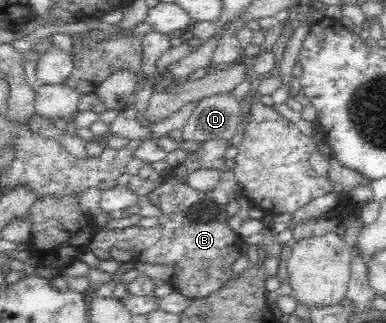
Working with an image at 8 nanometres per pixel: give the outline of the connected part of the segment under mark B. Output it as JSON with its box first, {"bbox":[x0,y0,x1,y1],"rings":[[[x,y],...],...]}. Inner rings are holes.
{"bbox":[89,140,244,298],"rings":[[[209,140],[202,144],[202,147],[197,151],[190,152],[189,158],[175,167],[175,176],[165,183],[161,183],[151,194],[149,201],[151,204],[161,209],[158,225],[151,228],[143,228],[137,225],[132,225],[126,228],[97,229],[96,232],[90,232],[89,248],[94,252],[95,256],[100,260],[115,260],[113,252],[119,254],[129,254],[133,261],[149,262],[151,264],[168,264],[173,266],[174,273],[170,278],[170,283],[175,290],[183,296],[189,298],[207,298],[209,294],[217,292],[219,288],[223,288],[223,284],[227,284],[227,280],[233,276],[232,266],[235,259],[240,255],[244,248],[244,243],[241,236],[233,231],[227,222],[230,216],[227,215],[226,206],[231,200],[237,199],[238,181],[234,176],[234,170],[226,168],[225,165],[225,150],[229,148],[230,143],[224,140]],[[197,168],[212,168],[219,171],[219,182],[213,190],[207,192],[199,192],[188,186],[187,178],[190,172]]]}

